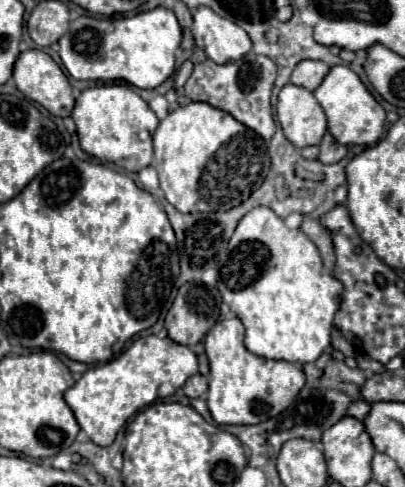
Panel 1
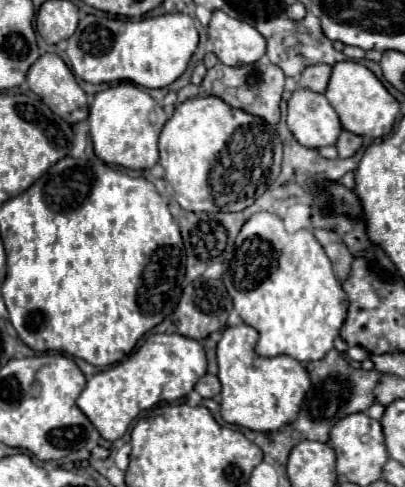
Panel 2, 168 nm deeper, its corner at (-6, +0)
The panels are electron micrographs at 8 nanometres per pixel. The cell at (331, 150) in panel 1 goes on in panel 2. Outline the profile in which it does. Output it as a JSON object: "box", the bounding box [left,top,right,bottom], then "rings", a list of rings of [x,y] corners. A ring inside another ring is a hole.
{"box":[335,130,363,158],"rings":[[[343,130],[343,132],[339,134],[337,144],[335,144],[335,146],[337,146],[337,152],[339,152],[339,158],[349,158],[349,156],[353,156],[353,154],[361,148],[361,142],[363,142],[361,136]]]}

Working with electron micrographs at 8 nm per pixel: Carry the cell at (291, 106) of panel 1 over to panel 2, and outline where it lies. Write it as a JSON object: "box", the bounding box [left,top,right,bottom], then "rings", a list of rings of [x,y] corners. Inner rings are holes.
{"box":[287,88,339,148],"rings":[[[297,88],[287,102],[287,126],[301,146],[321,148],[337,142],[339,116],[323,94]]]}

